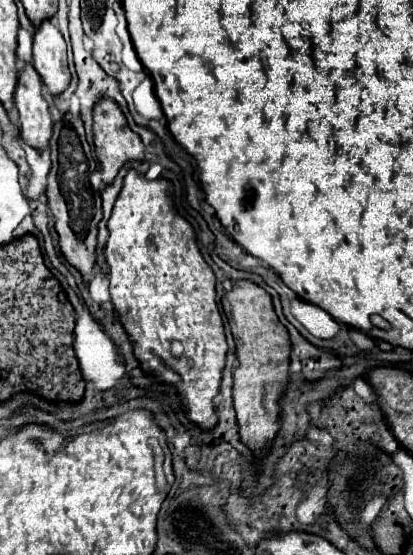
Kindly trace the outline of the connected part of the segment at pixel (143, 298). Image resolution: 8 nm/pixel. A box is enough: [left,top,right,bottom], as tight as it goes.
[105,169,227,429]

